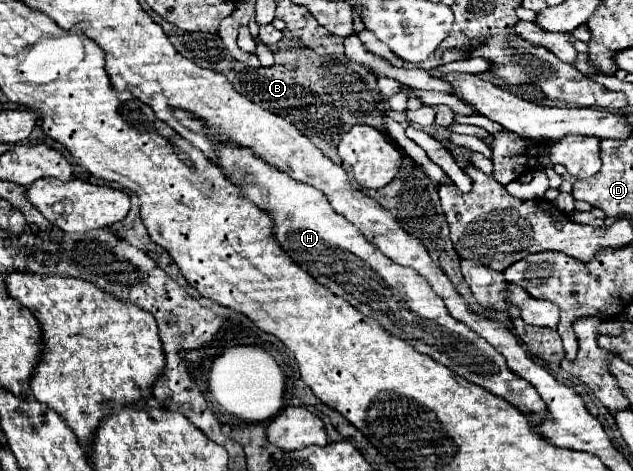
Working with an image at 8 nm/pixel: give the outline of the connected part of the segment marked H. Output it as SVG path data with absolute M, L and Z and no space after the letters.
M235 145L219 147L219 165L231 167L231 179L239 181L241 193L261 209L267 209L275 221L275 237L283 251L321 285L349 301L363 315L377 319L391 335L411 343L417 351L433 357L453 373L513 403L519 411L547 415L539 393L521 377L509 371L505 357L483 341L461 321L455 321L443 299L435 295L425 277L411 267L401 267L385 257L379 247L369 243L355 225L335 213L329 201L311 185L303 185L279 169L259 161L255 153Z

